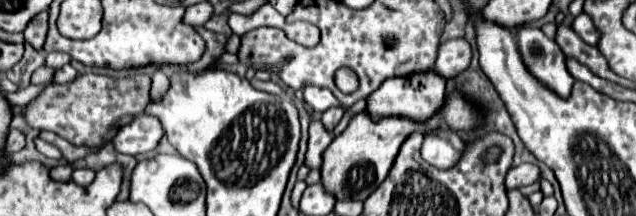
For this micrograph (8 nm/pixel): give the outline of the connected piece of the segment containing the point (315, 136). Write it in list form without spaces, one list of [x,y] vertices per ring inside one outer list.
[[[313,117],[311,125],[309,125],[309,149],[307,149],[307,155],[305,155],[305,163],[311,169],[321,167],[323,151],[329,147],[331,141],[333,141],[331,133],[327,133],[327,129],[319,121],[319,117]]]

